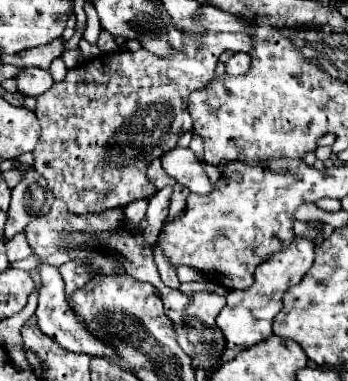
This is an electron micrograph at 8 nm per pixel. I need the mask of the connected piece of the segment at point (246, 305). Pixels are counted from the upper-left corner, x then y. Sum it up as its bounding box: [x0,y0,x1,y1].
[218,236,314,362]

